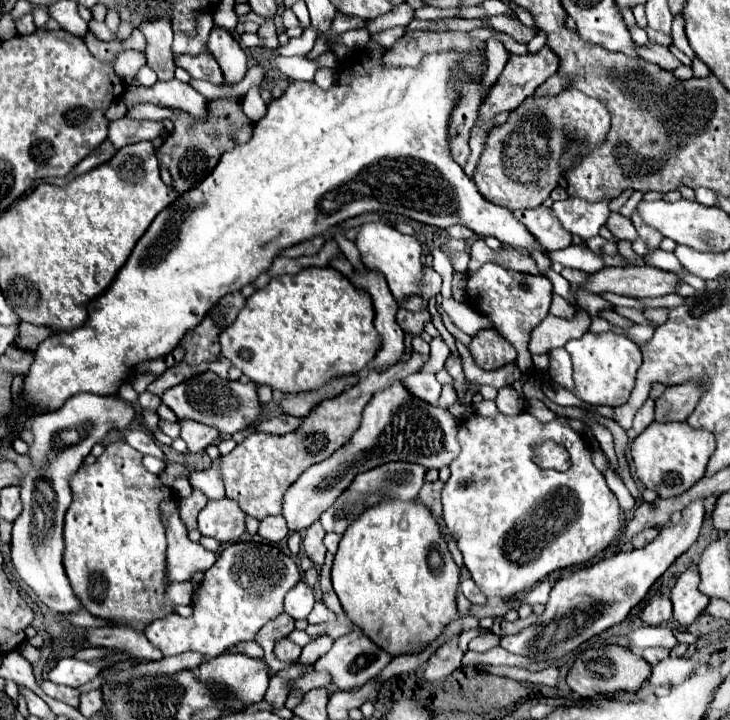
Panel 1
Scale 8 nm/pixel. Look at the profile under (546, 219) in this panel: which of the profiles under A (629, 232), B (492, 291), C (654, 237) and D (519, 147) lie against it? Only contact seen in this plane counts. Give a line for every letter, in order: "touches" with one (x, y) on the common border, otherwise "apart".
A: apart
B: apart
C: apart
D: touches (527, 208)

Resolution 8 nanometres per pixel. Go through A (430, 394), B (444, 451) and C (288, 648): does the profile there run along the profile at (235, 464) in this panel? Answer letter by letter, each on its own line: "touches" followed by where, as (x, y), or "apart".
A: touches (409, 374)
B: touches (339, 448)
C: apart

